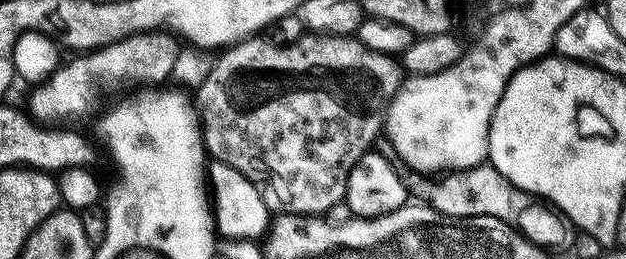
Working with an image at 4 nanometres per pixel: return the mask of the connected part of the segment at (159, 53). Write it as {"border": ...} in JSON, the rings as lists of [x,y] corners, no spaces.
{"border":[[[152,31],[149,33],[134,33],[112,45],[101,49],[93,49],[82,55],[75,55],[71,62],[62,64],[46,81],[36,84],[31,93],[31,109],[29,113],[36,122],[51,123],[54,117],[75,117],[87,109],[87,100],[91,97],[91,84],[94,81],[139,81],[143,83],[163,83],[172,76],[174,63],[181,50],[181,41],[170,31]]]}

